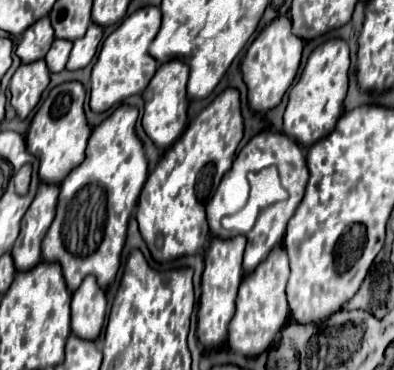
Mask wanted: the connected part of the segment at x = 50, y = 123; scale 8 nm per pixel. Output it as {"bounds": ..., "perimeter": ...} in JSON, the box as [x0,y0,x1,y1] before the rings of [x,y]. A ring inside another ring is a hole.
{"bounds":[26,81,90,183],"perimeter":[[[68,81],[54,87],[30,123],[26,145],[40,161],[40,179],[44,183],[62,183],[62,179],[84,161],[84,151],[90,137],[90,127],[84,115],[84,95],[84,87],[78,81]]]}

